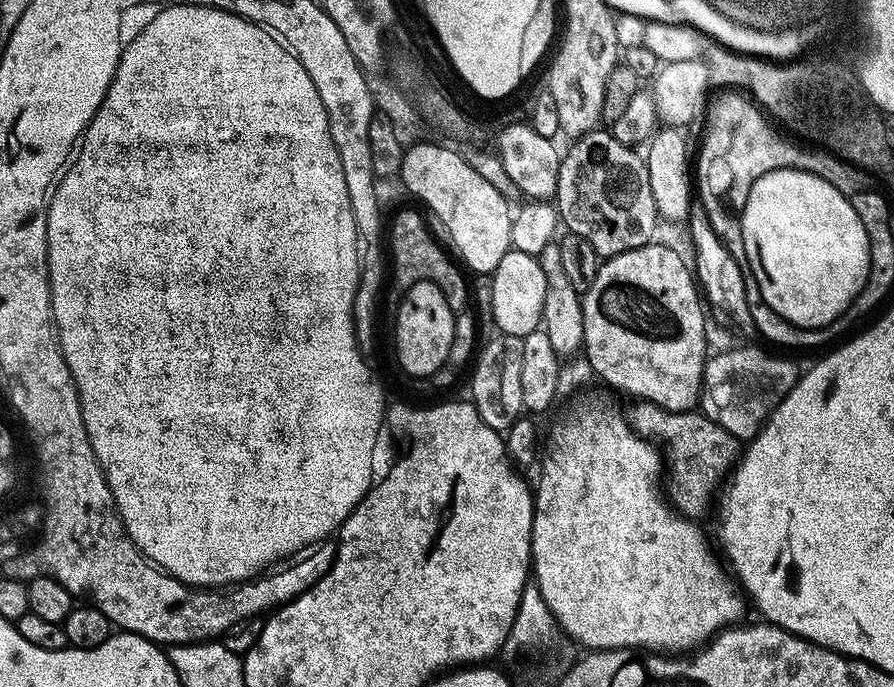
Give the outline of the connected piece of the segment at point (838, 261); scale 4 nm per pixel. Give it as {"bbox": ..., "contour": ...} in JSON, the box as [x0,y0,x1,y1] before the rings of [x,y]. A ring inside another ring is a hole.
{"bbox":[742,169,870,328],"contour":[[[798,169],[770,170],[750,186],[750,198],[746,198],[746,206],[742,214],[742,242],[746,242],[746,254],[743,259],[750,262],[750,267],[754,270],[754,278],[758,278],[758,290],[762,303],[770,306],[770,310],[774,310],[782,318],[797,324],[800,328],[824,328],[845,315],[863,290],[870,270],[870,246],[866,238],[866,229],[862,227],[851,199],[836,190],[830,182],[824,181],[822,177],[813,173],[800,172]]]}

